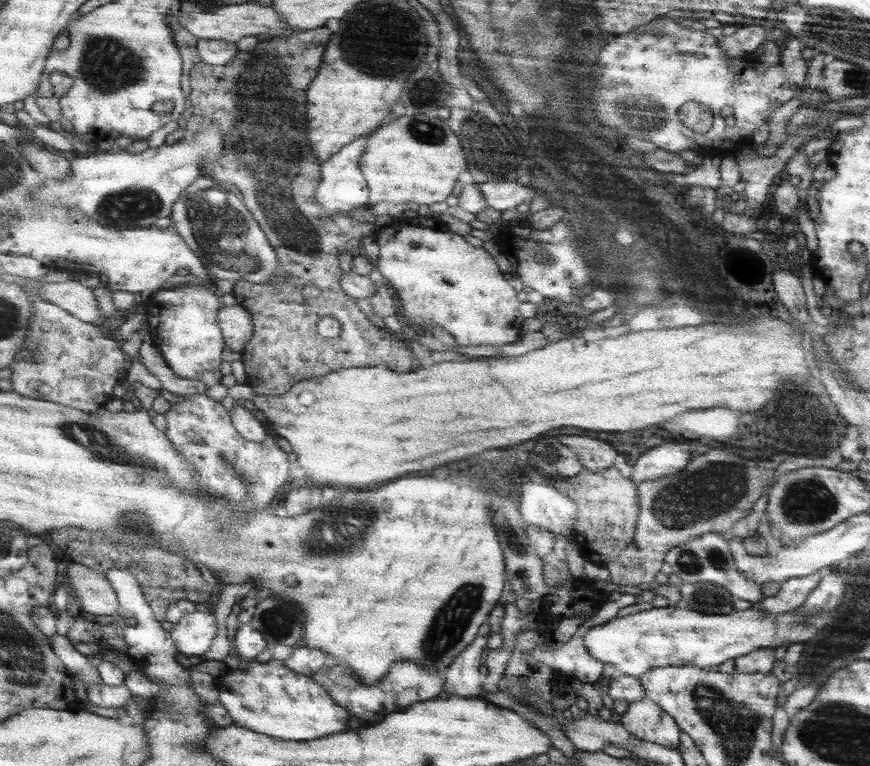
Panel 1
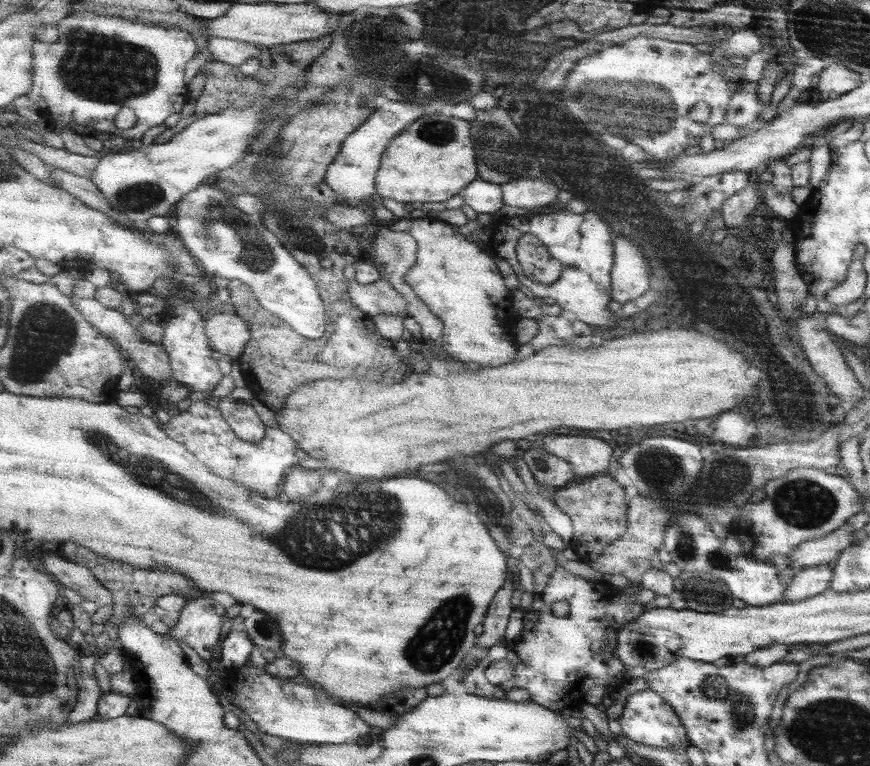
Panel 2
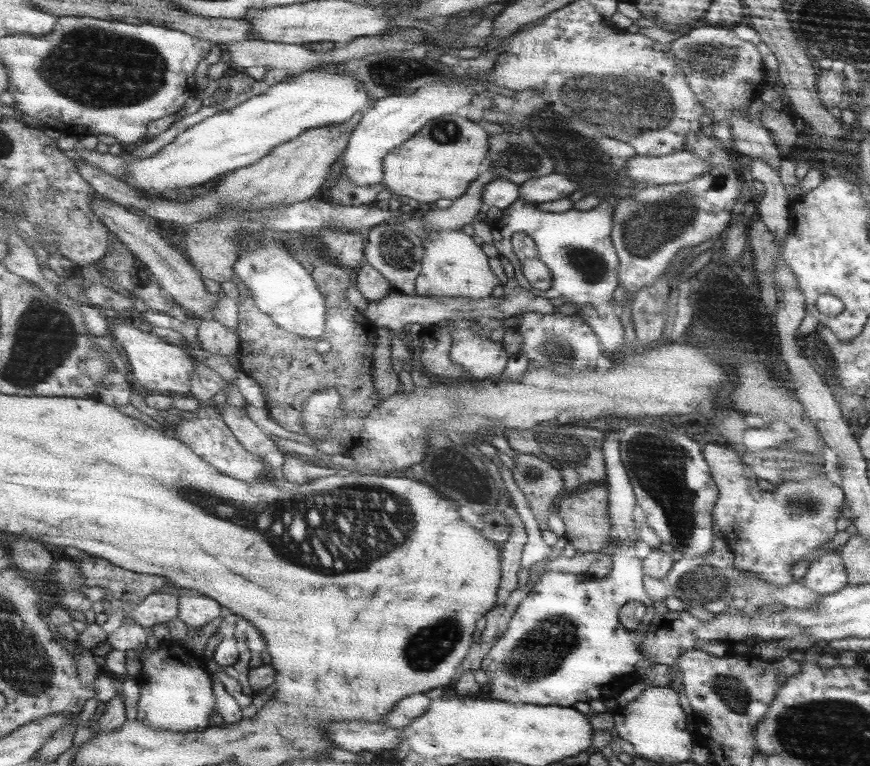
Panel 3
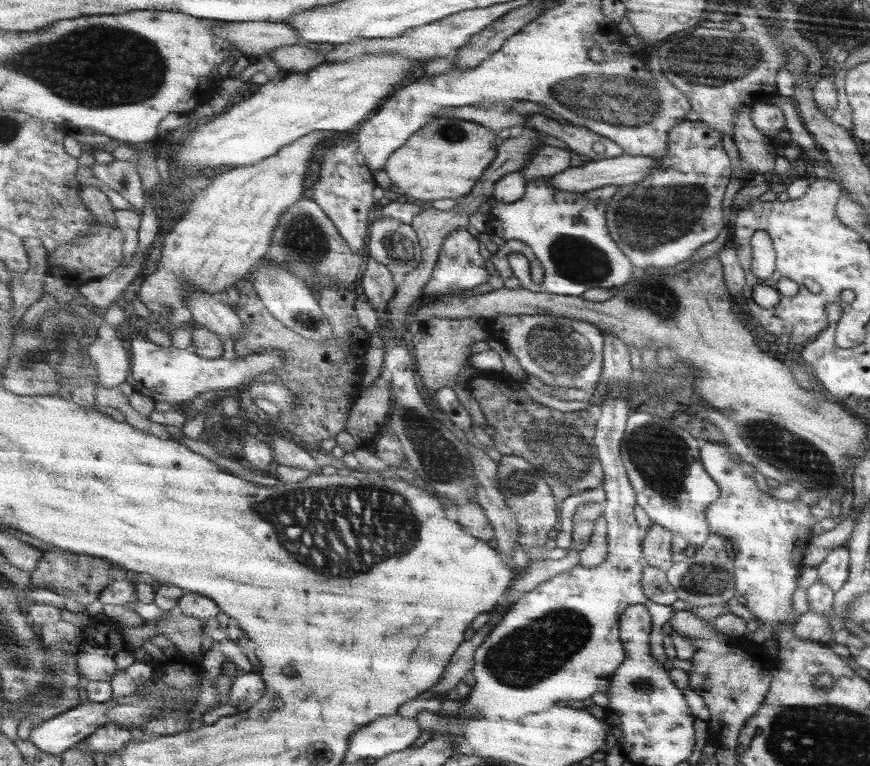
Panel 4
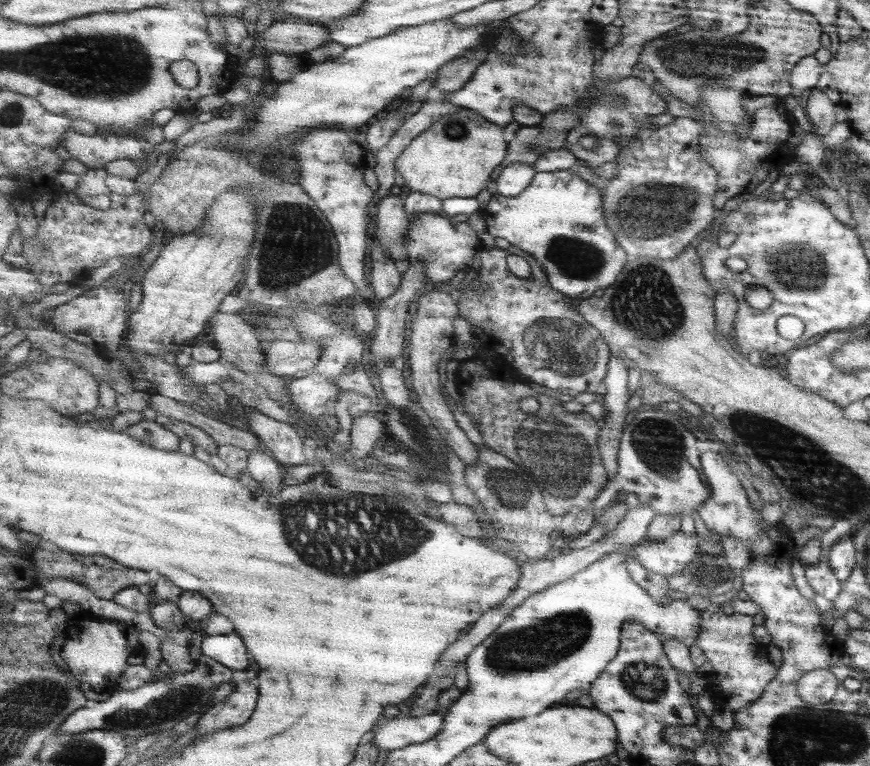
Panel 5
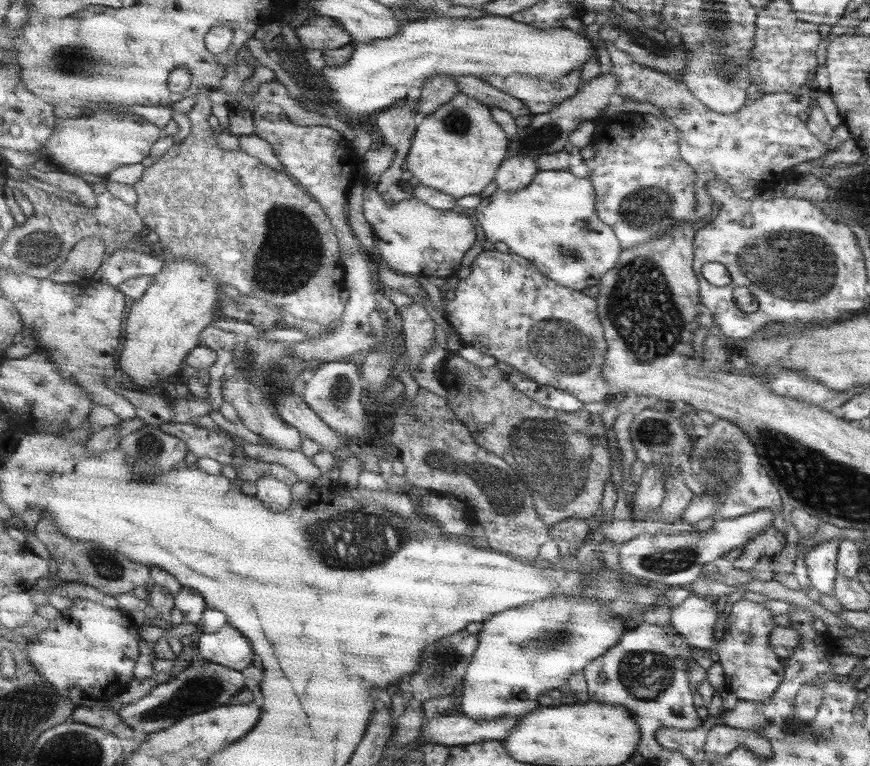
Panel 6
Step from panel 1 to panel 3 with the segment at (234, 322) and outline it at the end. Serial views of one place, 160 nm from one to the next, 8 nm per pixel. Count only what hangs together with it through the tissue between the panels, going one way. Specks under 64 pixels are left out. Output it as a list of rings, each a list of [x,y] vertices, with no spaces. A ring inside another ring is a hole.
[[[204,319],[197,323],[197,345],[217,356],[237,356],[241,350],[241,337],[217,320]]]

